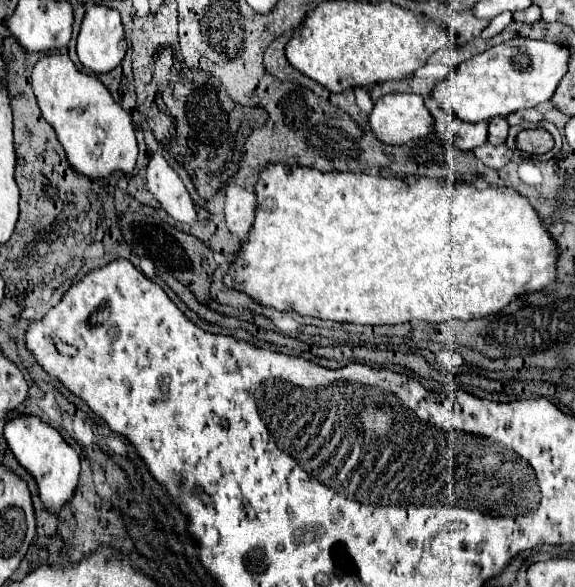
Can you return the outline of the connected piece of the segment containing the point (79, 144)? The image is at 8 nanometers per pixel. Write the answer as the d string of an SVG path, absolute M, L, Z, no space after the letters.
M50 53L42 55L38 63L32 69L32 89L38 99L38 107L42 111L42 117L54 127L66 155L68 163L74 171L86 175L86 177L108 177L114 171L132 173L138 157L136 137L130 113L126 113L110 95L110 91L98 81L94 75L86 75L76 69L72 59L62 53Z

